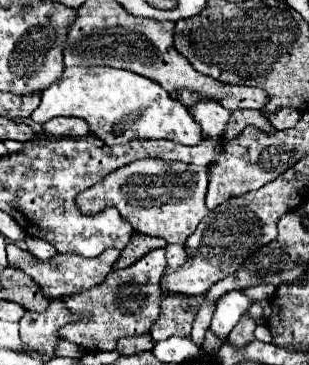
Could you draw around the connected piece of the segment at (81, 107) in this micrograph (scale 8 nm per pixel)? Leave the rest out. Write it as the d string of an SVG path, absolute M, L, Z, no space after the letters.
M65 67L63 75L43 91L39 107L33 111L31 119L35 123L47 123L53 117L81 117L89 123L93 135L101 137L105 145L127 143L131 139L171 139L183 145L197 145L203 141L201 127L191 119L189 111L183 107L181 101L171 99L171 95L151 79L135 75L133 71L115 69L115 67Z

